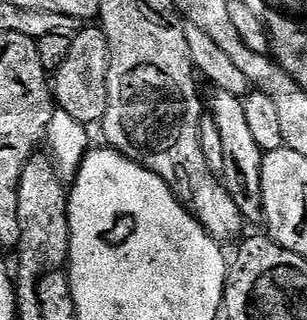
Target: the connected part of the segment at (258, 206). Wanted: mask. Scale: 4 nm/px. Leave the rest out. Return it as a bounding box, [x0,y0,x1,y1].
[210,90,264,222]

